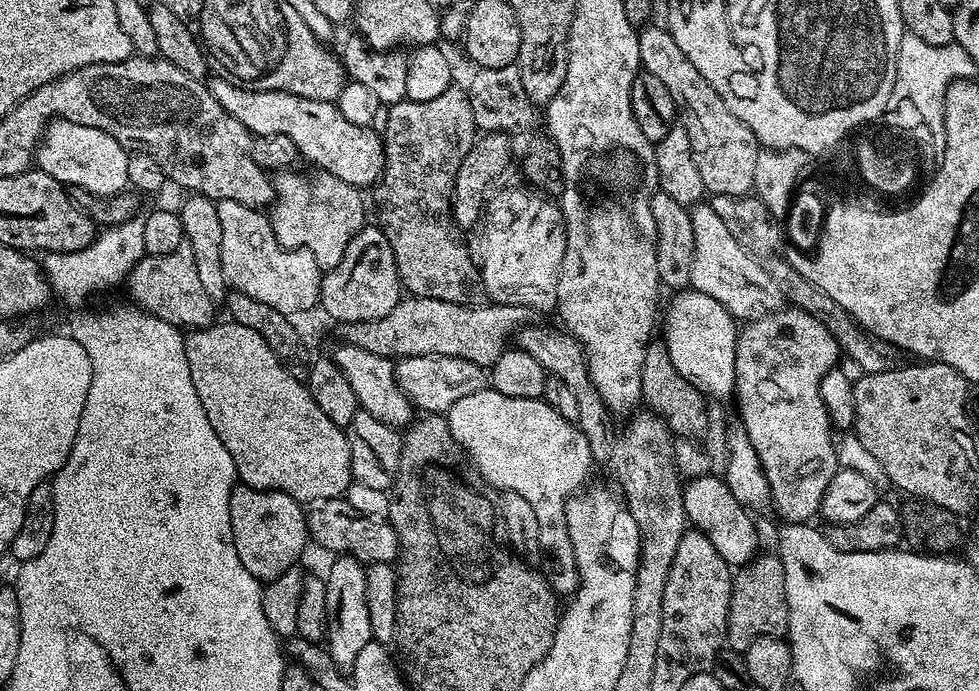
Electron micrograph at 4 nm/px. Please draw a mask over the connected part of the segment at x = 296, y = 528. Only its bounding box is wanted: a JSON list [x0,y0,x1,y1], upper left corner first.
[230,486,309,582]

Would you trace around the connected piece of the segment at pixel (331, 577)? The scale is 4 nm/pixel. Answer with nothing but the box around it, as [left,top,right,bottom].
[326,554,373,670]

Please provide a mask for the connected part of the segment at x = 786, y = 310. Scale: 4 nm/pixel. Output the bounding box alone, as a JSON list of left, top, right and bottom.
[734,306,841,524]

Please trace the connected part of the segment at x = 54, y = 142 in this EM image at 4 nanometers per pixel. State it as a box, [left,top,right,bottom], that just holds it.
[34,117,129,198]

